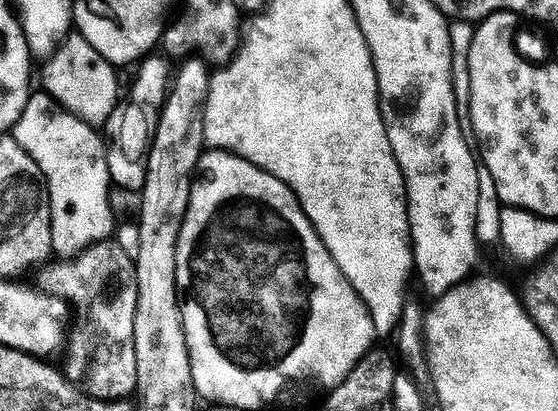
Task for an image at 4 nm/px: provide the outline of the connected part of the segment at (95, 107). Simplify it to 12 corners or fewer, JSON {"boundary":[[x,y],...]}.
{"boundary":[[69,32],[43,59],[43,93],[103,127],[117,67]]}

